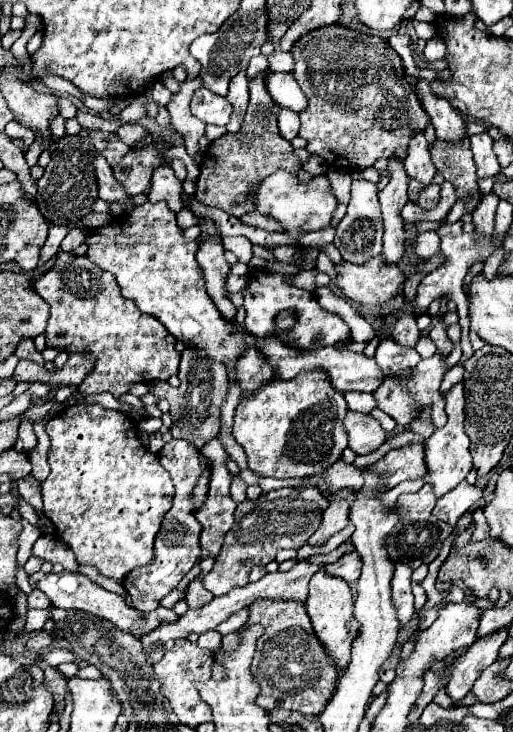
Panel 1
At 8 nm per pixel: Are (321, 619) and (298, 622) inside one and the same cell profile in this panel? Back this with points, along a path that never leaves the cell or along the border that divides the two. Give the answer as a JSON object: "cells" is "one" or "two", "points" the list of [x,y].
{"cells":"two","points":[[305,604],[306,613],[310,618],[310,623],[312,623],[312,629],[332,658]]}

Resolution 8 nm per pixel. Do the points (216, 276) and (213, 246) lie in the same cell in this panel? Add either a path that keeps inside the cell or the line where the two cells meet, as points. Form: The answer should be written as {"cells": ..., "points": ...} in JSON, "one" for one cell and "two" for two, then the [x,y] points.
{"cells":"one","points":[[206,262]]}

